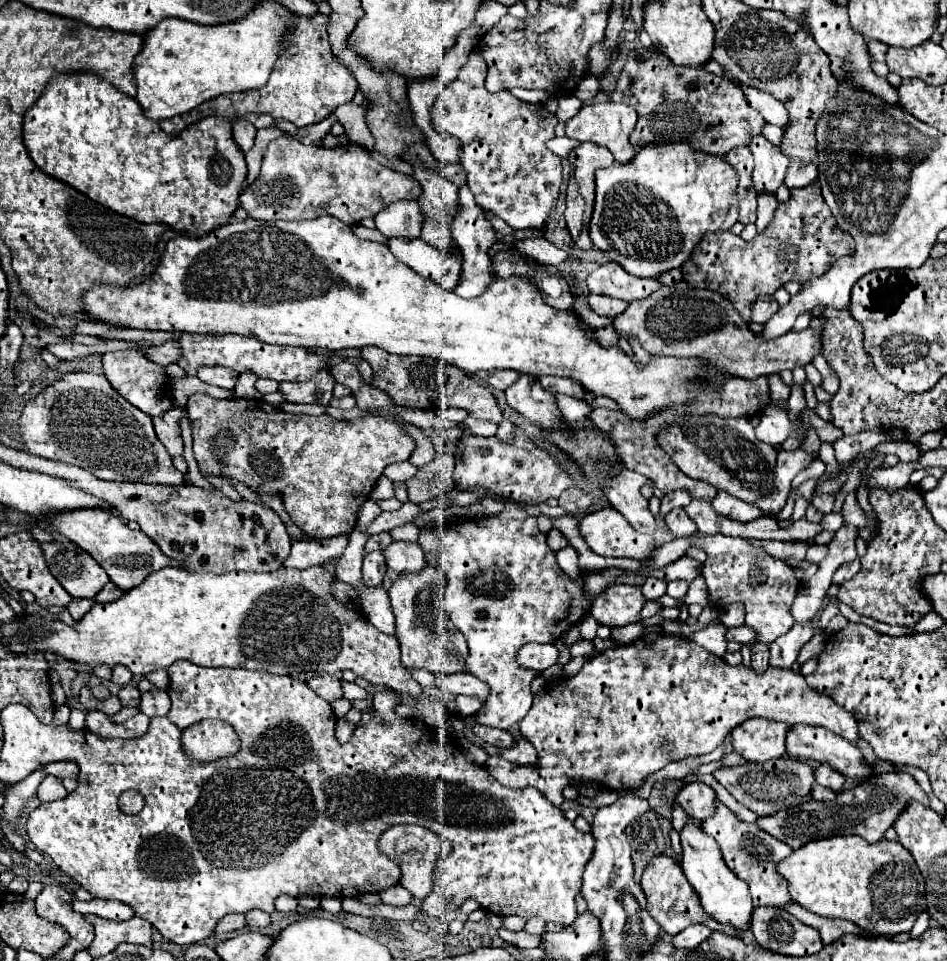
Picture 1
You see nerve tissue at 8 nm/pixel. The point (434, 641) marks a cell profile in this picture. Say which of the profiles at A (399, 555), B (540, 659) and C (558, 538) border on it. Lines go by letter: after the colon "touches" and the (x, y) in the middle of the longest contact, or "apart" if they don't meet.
A: touches (412, 572)
B: apart
C: apart

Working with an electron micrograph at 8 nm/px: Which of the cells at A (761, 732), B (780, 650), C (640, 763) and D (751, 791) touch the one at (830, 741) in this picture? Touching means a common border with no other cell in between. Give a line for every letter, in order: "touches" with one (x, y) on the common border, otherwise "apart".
A: touches (785, 740)
B: apart
C: touches (826, 728)
D: touches (795, 758)

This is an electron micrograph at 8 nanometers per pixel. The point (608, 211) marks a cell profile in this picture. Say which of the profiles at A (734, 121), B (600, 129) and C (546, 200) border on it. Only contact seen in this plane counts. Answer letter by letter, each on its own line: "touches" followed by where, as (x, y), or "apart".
A: touches (683, 142)
B: touches (627, 162)
C: apart

